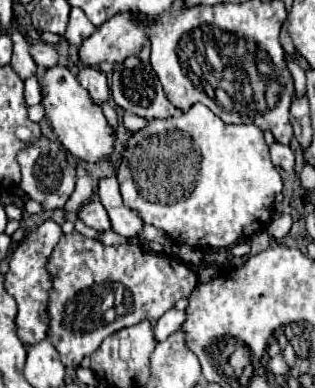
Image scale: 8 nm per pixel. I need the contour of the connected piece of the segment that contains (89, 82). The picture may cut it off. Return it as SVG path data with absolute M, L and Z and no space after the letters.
M83 67L77 75L83 89L87 89L91 101L95 105L103 105L109 99L109 87L105 75L97 67Z

